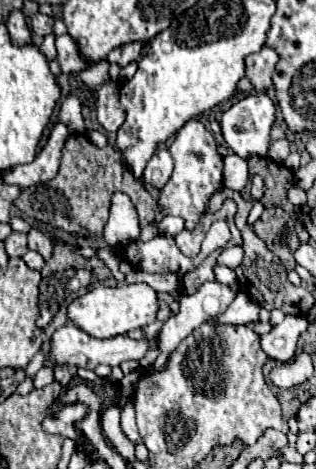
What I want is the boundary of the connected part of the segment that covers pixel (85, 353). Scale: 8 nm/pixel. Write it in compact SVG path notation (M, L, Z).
M67 323L67 325L59 327L59 329L55 329L55 333L51 335L49 359L51 359L53 365L75 365L75 367L83 367L83 369L93 371L99 363L119 365L123 361L141 361L145 351L149 349L149 345L151 345L149 339L133 341L126 334L113 337L113 339L95 339L95 337L89 337L87 333L83 333L81 329L75 329L75 325Z

